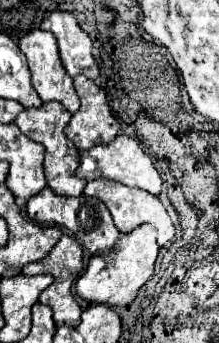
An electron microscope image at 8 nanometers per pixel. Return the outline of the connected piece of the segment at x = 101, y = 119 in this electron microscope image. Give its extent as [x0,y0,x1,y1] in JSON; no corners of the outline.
[66,75,120,149]

